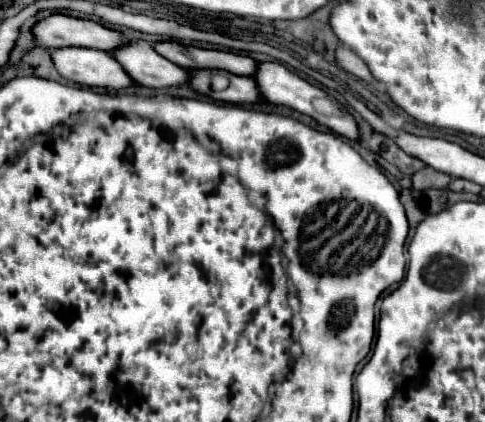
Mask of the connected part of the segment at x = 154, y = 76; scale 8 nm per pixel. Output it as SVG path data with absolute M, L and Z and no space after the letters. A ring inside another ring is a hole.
M132 40L132 44L128 44L126 48L118 48L114 58L120 60L124 70L134 78L134 82L148 88L186 86L190 80L188 70L160 56L144 40Z

